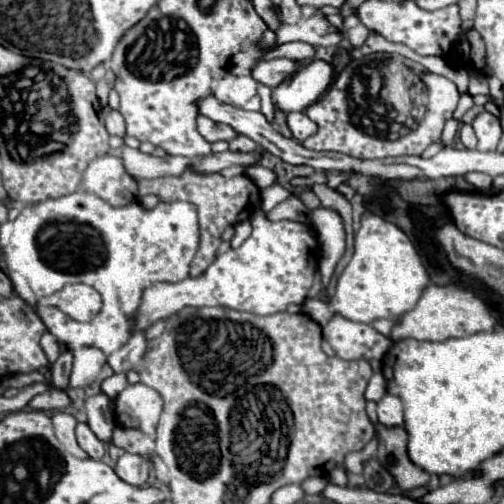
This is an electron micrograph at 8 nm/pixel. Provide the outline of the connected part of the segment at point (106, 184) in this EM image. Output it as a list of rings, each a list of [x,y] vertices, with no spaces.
[[[100,156],[84,172],[82,188],[106,200],[112,206],[126,206],[138,202],[136,180],[126,174],[122,160],[116,156]]]

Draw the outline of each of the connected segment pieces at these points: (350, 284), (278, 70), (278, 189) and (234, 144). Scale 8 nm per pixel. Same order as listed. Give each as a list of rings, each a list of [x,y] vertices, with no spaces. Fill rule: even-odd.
[[[366,216],[354,236],[354,256],[338,276],[336,294],[330,300],[306,298],[302,310],[310,312],[310,316],[320,326],[326,326],[336,314],[366,324],[378,318],[392,320],[416,306],[426,284],[426,268],[422,266],[422,260],[408,236],[398,226],[382,220],[380,216]]]
[[[276,58],[276,60],[266,60],[260,62],[254,70],[252,70],[252,78],[258,84],[276,88],[286,76],[290,76],[300,64],[296,60],[288,60],[288,58]]]
[[[268,186],[262,190],[262,210],[270,212],[276,204],[280,204],[282,200],[288,198],[288,190],[284,186]]]
[[[236,136],[234,140],[230,140],[230,150],[240,150],[240,152],[252,152],[252,150],[256,150],[258,146],[256,146],[256,142],[254,140],[250,140],[250,138],[246,138],[246,136]]]

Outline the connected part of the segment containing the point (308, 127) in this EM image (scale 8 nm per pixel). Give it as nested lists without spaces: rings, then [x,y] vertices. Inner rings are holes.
[[[290,112],[288,114],[288,126],[298,142],[304,142],[308,136],[314,136],[318,132],[316,122],[312,122],[304,112]]]

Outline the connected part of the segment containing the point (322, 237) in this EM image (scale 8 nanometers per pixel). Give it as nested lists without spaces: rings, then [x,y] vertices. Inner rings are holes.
[[[316,208],[312,212],[312,226],[320,242],[320,272],[322,272],[322,286],[326,288],[336,262],[344,254],[344,246],[346,246],[344,226],[342,226],[342,218],[328,208]]]

